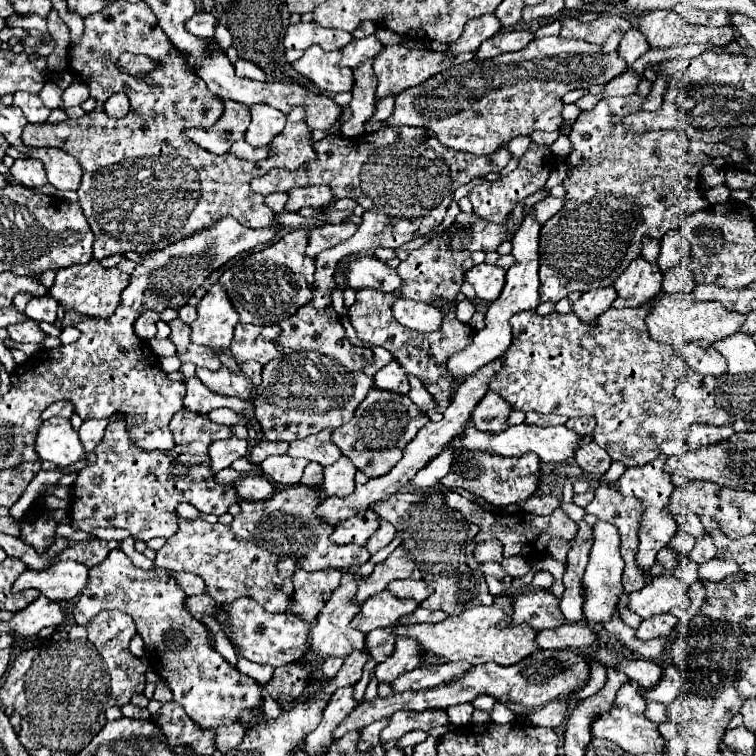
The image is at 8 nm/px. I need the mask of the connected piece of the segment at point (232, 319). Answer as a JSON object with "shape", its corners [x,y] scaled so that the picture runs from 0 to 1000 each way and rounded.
{"shape":[[[286,373],[262,399],[262,421],[251,429],[254,452],[278,458],[280,463],[296,463],[307,452],[312,429],[315,413],[304,402],[296,378]]]}

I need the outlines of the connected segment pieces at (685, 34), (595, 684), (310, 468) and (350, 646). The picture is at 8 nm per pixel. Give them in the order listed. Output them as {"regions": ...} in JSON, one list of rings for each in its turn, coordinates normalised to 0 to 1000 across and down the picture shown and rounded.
{"regions":[[[[865,13],[844,26],[844,40],[862,63],[889,63],[907,58],[962,60],[971,53],[968,34],[939,37],[907,29],[892,13]]],[[[786,873],[786,876],[780,878],[780,884],[783,884],[783,897],[780,897],[780,902],[778,902],[770,913],[765,913],[762,918],[757,918],[759,926],[780,923],[780,921],[786,921],[786,918],[799,907],[799,902],[802,902],[802,884],[799,884],[791,873]]],[[[410,611],[405,619],[402,619],[402,627],[399,627],[399,640],[402,643],[421,643],[423,640],[423,635],[418,635],[418,630],[423,627],[423,614],[415,614],[415,611]]],[[[455,757],[455,765],[447,775],[447,780],[442,780],[439,791],[431,796],[431,802],[423,807],[418,825],[413,828],[413,841],[410,841],[410,865],[421,865],[421,870],[434,870],[434,868],[450,868],[458,870],[460,865],[466,865],[466,860],[481,860],[481,839],[476,833],[468,833],[463,828],[463,820],[474,812],[474,802],[463,799],[468,780],[474,775],[476,762],[463,762],[460,757]]]]}

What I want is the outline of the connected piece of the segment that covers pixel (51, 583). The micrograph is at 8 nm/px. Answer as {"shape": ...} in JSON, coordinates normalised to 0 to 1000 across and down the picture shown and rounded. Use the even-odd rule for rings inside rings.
{"shape":[[[87,741],[87,743],[74,743],[66,751],[48,757],[48,754],[34,754],[32,759],[24,762],[19,770],[19,783],[34,780],[34,778],[48,778],[53,780],[61,791],[85,796],[101,791],[116,772],[116,751],[108,749],[106,743]]]}

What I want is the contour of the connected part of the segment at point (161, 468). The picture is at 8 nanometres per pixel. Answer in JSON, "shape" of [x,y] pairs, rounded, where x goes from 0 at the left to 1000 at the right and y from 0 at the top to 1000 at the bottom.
{"shape":[[[238,542],[228,550],[225,569],[230,574],[230,593],[217,598],[188,595],[175,587],[167,558],[153,556],[140,563],[140,574],[124,593],[130,608],[103,624],[95,643],[93,688],[95,698],[124,704],[127,698],[164,698],[177,714],[225,712],[235,701],[233,669],[238,664],[257,667],[267,680],[296,680],[317,656],[304,640],[286,640],[278,619],[275,590],[290,581],[308,577],[304,563],[283,561],[267,548]]]}

